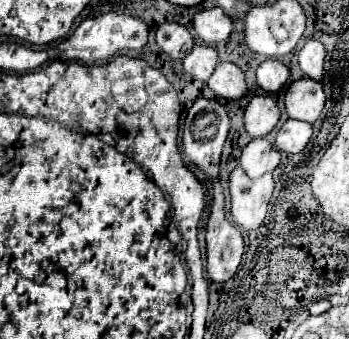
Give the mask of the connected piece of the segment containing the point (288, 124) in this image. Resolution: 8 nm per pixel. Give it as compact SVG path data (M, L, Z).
M286 120L276 134L276 148L286 154L302 152L312 136L312 124L302 120Z

